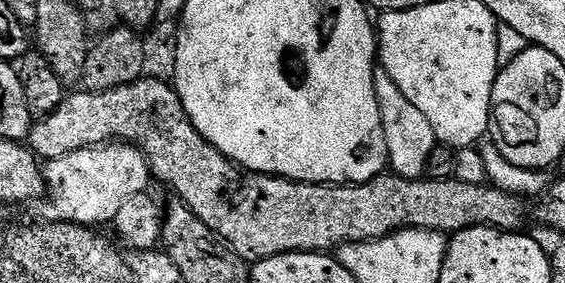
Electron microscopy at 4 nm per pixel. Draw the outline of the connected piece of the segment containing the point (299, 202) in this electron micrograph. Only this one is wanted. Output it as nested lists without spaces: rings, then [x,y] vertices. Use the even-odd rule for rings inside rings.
[[[150,76],[112,90],[80,89],[78,93],[68,93],[52,114],[38,119],[32,125],[30,149],[40,159],[50,160],[116,140],[137,147],[151,166],[152,179],[156,183],[164,182],[178,201],[186,204],[220,240],[234,250],[236,256],[248,264],[264,262],[267,258],[282,254],[335,252],[350,242],[372,242],[396,234],[399,230],[437,230],[450,236],[474,226],[491,226],[495,230],[508,232],[524,229],[526,204],[517,195],[494,184],[465,184],[456,178],[403,178],[394,172],[384,172],[368,182],[329,186],[325,182],[294,182],[288,178],[278,178],[275,174],[254,174],[251,170],[244,170],[217,152],[217,148],[213,148],[213,144],[209,144],[209,140],[205,140],[205,136],[193,128],[174,85],[167,83],[166,86]]]

